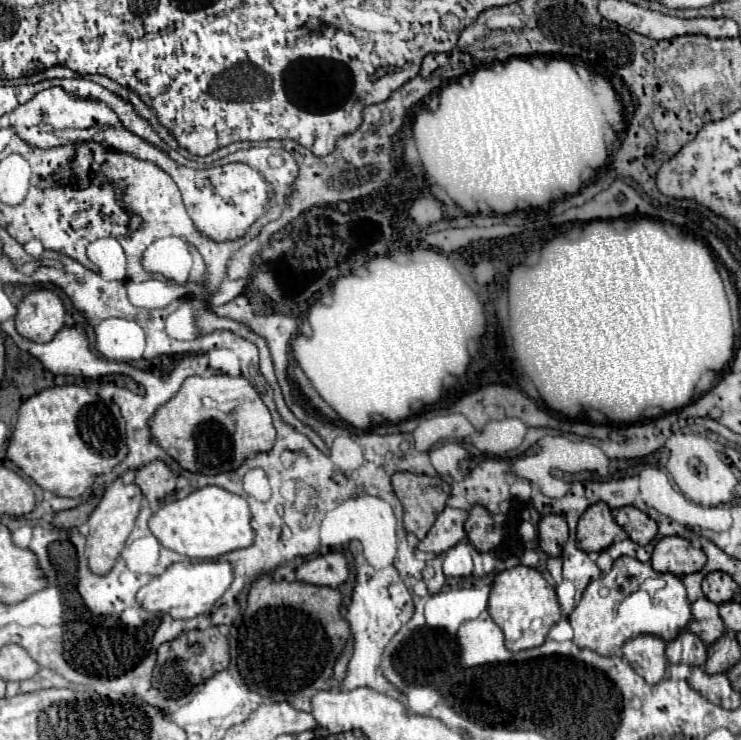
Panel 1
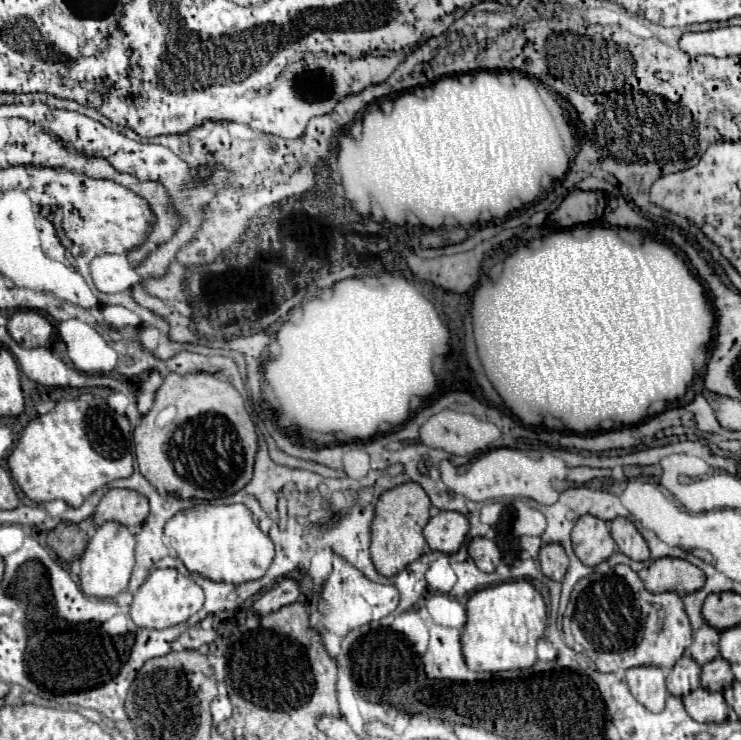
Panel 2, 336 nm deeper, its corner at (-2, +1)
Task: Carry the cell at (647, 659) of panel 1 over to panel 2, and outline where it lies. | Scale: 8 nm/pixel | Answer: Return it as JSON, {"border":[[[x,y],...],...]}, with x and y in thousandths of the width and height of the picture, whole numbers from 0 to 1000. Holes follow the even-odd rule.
{"border":[[[858,900],[845,905],[845,922],[850,935],[864,951],[869,951],[880,962],[891,962],[896,957],[901,941],[896,916],[899,911],[888,900]]]}

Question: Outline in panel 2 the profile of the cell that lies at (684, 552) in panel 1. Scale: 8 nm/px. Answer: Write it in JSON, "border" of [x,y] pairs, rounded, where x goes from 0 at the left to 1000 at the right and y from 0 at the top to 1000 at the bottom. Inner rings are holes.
{"border":[[[888,754],[874,768],[874,781],[869,784],[877,800],[915,800],[926,805],[950,792],[950,773],[920,754]]]}

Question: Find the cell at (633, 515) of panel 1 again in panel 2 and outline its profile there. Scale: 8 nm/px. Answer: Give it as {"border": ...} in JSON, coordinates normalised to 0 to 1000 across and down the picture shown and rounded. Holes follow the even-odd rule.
{"border":[[[829,700],[823,708],[826,708],[826,727],[834,735],[837,746],[850,751],[853,757],[877,754],[877,741],[850,700]]]}

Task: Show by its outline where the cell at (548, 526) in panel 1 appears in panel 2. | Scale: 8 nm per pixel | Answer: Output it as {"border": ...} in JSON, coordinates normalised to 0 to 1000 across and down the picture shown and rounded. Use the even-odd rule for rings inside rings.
{"border":[[[742,732],[742,735],[734,735],[729,741],[729,765],[731,765],[731,773],[745,781],[745,784],[758,784],[764,770],[767,770],[767,751],[761,746],[761,741],[750,732]]]}

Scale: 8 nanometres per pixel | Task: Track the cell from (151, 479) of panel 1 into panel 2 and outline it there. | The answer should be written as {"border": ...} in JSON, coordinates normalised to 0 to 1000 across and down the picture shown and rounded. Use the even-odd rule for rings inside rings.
{"border":[[[151,659],[138,670],[127,692],[127,703],[130,708],[140,708],[143,703],[159,703],[162,708],[184,711],[197,703],[200,692],[202,681],[194,668],[173,659]]]}

